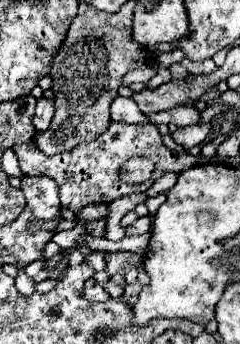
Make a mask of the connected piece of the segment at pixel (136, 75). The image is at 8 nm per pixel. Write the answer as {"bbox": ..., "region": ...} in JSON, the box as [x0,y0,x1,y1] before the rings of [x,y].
{"bbox":[123,66,157,86],"region":[[[147,66],[147,68],[131,70],[131,72],[127,72],[127,74],[123,76],[123,84],[129,86],[129,84],[133,84],[133,82],[147,82],[147,80],[153,78],[155,72],[157,72],[157,66],[155,66],[155,68],[153,68],[153,66]]]}

